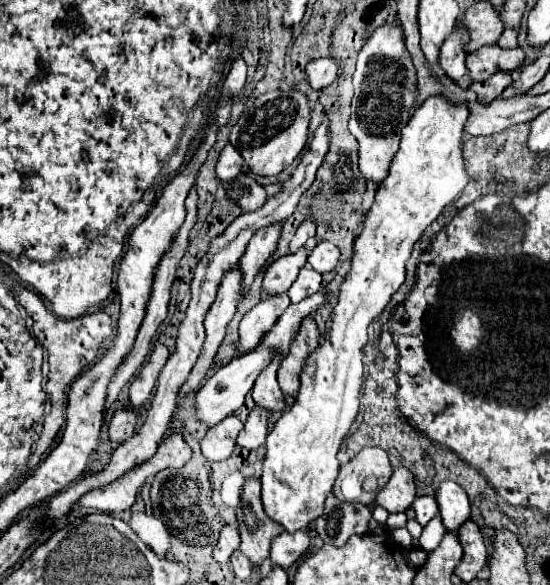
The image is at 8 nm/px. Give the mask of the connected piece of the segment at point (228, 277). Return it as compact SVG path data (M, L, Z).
M234 267L230 273L224 275L220 289L218 289L218 297L212 303L210 311L206 313L206 319L204 319L206 341L204 341L202 353L200 353L194 369L190 371L190 377L186 379L186 383L178 391L176 403L182 403L190 393L198 391L206 373L212 369L214 357L216 357L218 347L224 339L226 325L234 317L234 311L236 311L236 305L240 299L242 299L242 295L240 295L240 271L238 271L238 267Z

